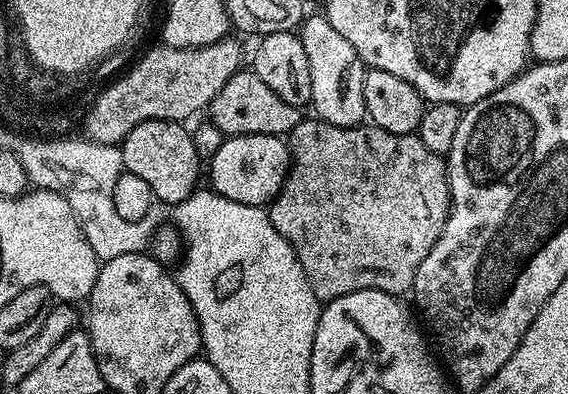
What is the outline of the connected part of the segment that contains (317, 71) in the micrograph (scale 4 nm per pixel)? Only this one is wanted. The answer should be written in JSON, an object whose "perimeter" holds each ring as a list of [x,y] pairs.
{"perimeter":[[[308,16],[300,24],[297,32],[301,38],[301,47],[305,47],[305,55],[309,55],[309,71],[313,91],[311,105],[315,109],[314,116],[320,121],[328,121],[337,127],[353,127],[364,124],[367,117],[365,107],[365,75],[367,69],[357,51],[353,51],[353,43],[345,39],[329,23],[326,16]]]}

